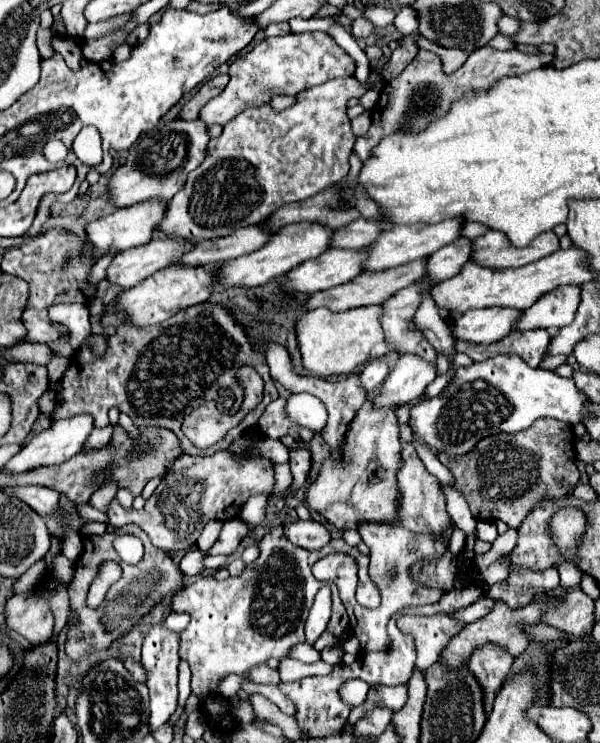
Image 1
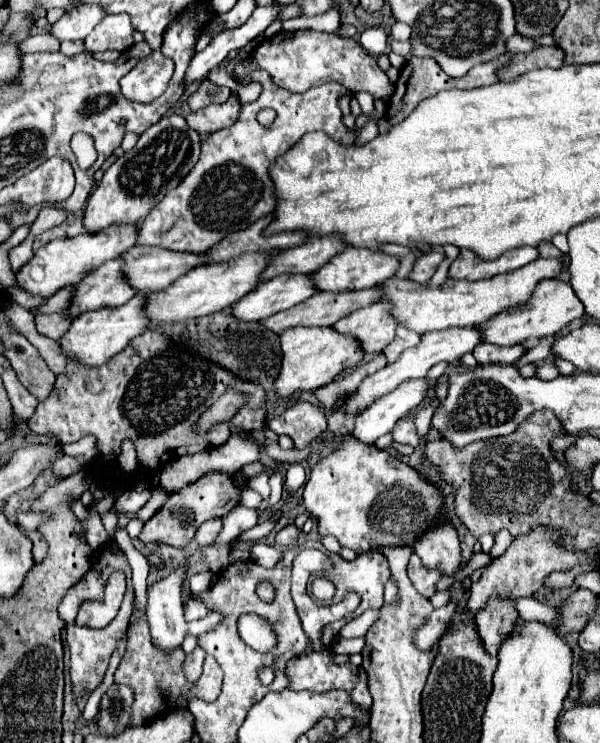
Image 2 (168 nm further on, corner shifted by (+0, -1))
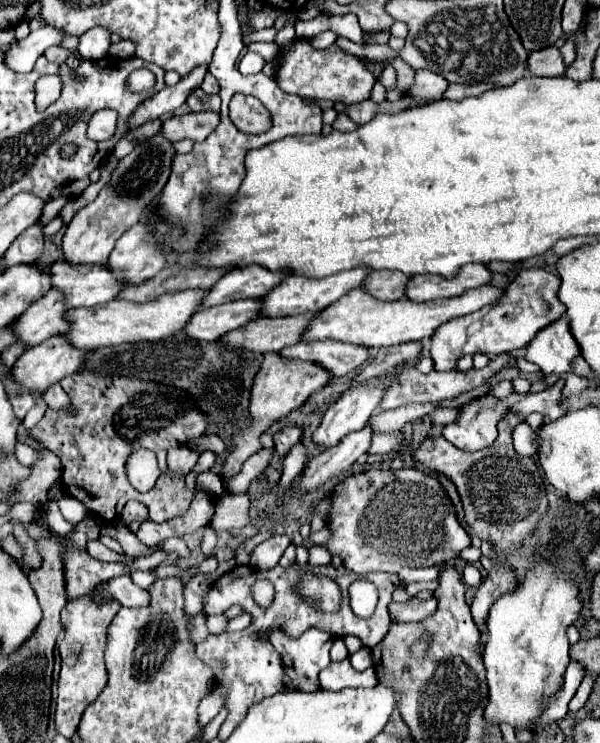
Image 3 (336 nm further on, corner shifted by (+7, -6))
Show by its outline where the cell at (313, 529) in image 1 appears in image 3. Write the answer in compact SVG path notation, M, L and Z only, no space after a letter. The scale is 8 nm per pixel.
M275 533L271 539L255 547L253 557L251 557L251 567L253 569L273 569L279 563L283 551L289 547L289 543L291 539L287 535Z

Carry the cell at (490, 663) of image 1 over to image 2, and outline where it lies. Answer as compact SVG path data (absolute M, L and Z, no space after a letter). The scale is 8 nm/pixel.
M492 598L492 602L488 602L488 606L480 610L480 614L476 614L474 622L484 650L492 656L498 656L502 642L506 642L516 628L518 612L514 610L512 600Z

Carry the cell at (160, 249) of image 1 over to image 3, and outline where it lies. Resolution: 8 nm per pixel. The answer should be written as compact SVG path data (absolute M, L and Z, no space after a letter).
M49 291L11 323L13 335L25 347L35 347L61 331L61 315L65 311L67 307L61 303L61 295L53 295L53 291Z

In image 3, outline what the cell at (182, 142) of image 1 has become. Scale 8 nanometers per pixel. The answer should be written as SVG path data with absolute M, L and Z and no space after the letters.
M161 133L153 135L147 145L135 145L133 153L119 161L111 183L101 189L99 197L91 205L79 209L69 221L63 235L63 259L69 265L105 265L115 241L141 219L143 209L163 191L173 155L173 145L167 139L161 139Z

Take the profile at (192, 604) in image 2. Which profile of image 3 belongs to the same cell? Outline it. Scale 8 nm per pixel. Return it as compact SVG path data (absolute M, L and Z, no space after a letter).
M211 615L207 617L207 623L209 623L209 631L211 633L223 633L225 627L227 627L227 617L225 615Z

